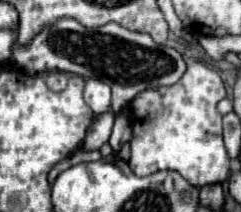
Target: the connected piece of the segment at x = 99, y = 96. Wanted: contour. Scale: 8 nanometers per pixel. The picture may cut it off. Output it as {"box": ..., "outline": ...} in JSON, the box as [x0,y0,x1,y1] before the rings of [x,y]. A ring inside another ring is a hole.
{"box":[84,78,112,114],"outline":[[[90,78],[86,80],[86,88],[84,88],[84,100],[86,104],[92,108],[92,112],[104,114],[112,108],[112,96],[110,96],[110,86],[104,84],[102,80]]]}

